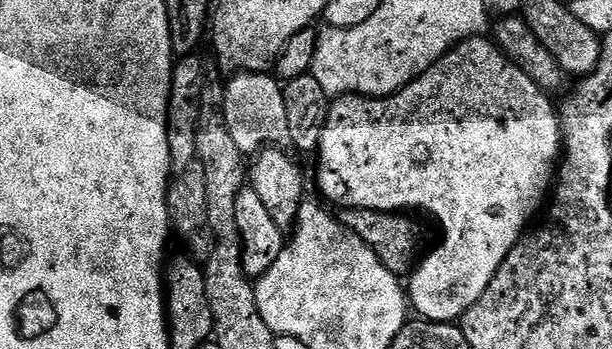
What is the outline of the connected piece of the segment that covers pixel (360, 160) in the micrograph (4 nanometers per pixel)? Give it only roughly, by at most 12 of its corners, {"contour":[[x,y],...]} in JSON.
{"contour":[[471,37],[337,98],[318,189],[423,209],[412,309],[457,322],[547,200],[560,113]]}

